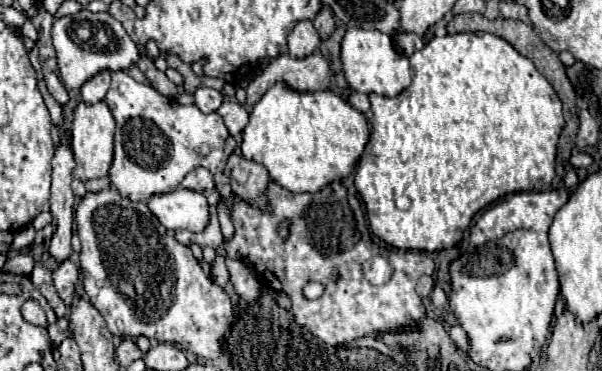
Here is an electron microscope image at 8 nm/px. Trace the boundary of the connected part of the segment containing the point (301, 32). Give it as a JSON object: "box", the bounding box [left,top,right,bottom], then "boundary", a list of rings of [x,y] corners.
{"box":[289,21,319,59],"boundary":[[[299,21],[289,33],[289,55],[295,59],[303,59],[319,49],[319,35],[311,21]]]}

